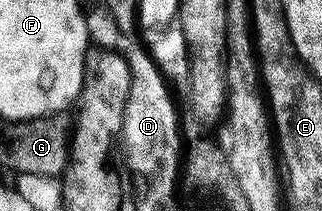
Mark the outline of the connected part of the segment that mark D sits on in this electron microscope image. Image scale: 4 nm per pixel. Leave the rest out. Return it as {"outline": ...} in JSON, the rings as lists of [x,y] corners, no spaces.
{"outline":[[[112,22],[99,30],[98,36],[101,47],[111,48],[128,62],[130,71],[130,89],[128,102],[124,105],[124,118],[120,140],[126,143],[126,164],[142,179],[143,185],[174,184],[178,176],[178,151],[184,148],[184,140],[180,135],[180,117],[174,113],[174,100],[166,89],[167,81],[155,58],[146,48],[142,49],[133,39],[131,33],[120,30]]]}

